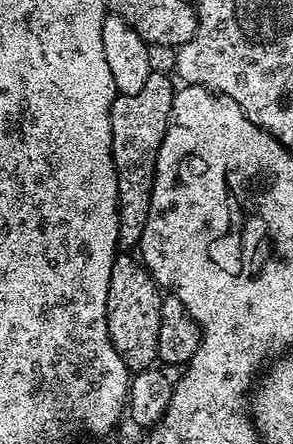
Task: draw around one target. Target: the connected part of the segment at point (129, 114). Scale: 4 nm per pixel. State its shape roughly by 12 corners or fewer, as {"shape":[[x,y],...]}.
{"shape":[[151,74],[116,93],[111,155],[119,221],[149,216],[176,83]]}

